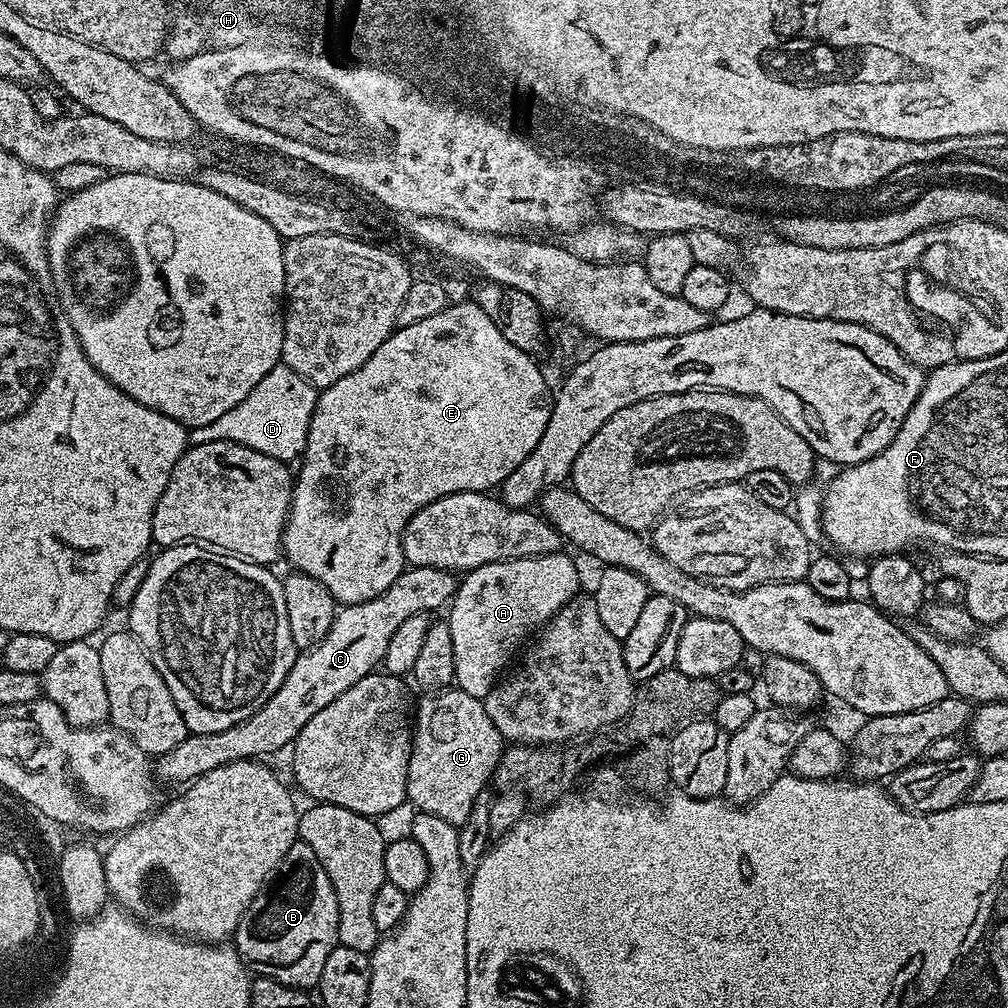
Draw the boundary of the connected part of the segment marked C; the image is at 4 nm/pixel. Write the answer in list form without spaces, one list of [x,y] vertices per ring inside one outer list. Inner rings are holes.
[[[408,566],[385,592],[378,594],[378,598],[370,598],[361,604],[343,605],[332,619],[332,625],[326,638],[322,638],[322,642],[318,642],[313,648],[301,651],[297,655],[294,666],[290,670],[290,674],[286,674],[282,686],[278,686],[278,690],[274,690],[274,694],[260,709],[254,714],[250,714],[250,718],[230,726],[230,730],[222,730],[218,734],[188,735],[185,740],[178,742],[178,746],[174,746],[174,750],[155,757],[155,779],[157,781],[165,780],[168,784],[187,786],[192,781],[210,774],[210,770],[218,770],[218,766],[226,766],[230,762],[239,760],[268,758],[264,756],[272,756],[275,752],[282,751],[284,747],[287,749],[302,728],[306,726],[306,722],[309,722],[318,710],[329,706],[330,702],[345,693],[359,679],[365,678],[366,675],[370,675],[371,672],[375,672],[381,667],[386,654],[386,646],[390,646],[390,638],[394,638],[394,630],[398,630],[398,626],[402,626],[402,622],[406,622],[406,618],[414,618],[424,613],[432,614],[435,608],[440,608],[443,604],[444,607],[451,605],[452,598],[456,595],[457,583],[458,576],[455,572],[444,572],[441,568]]]

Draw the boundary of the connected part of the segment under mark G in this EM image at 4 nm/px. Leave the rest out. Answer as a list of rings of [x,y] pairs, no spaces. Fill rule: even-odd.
[[[451,687],[435,697],[436,705],[433,706],[432,712],[428,708],[415,709],[414,712],[414,731],[412,733],[412,753],[409,760],[409,774],[408,774],[408,792],[407,799],[410,801],[413,808],[417,812],[425,812],[426,814],[438,814],[438,818],[443,818],[446,822],[455,824],[457,826],[464,824],[466,818],[470,814],[470,810],[474,806],[474,802],[478,798],[480,792],[485,791],[489,787],[490,781],[496,775],[496,768],[500,765],[500,758],[504,754],[506,741],[501,736],[498,729],[494,726],[494,722],[490,722],[490,714],[486,714],[484,709],[484,701],[474,698],[470,694],[466,694],[461,688]]]

